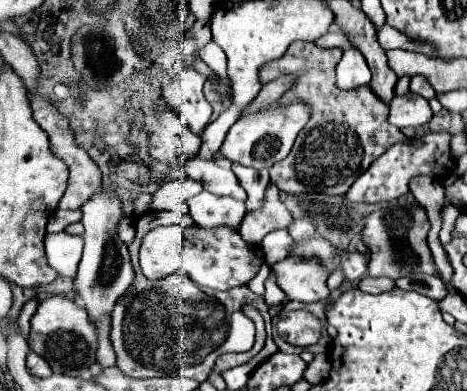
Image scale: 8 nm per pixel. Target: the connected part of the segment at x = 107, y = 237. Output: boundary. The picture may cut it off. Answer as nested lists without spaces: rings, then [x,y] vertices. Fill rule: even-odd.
[[[95,193],[83,207],[83,219],[81,223],[85,225],[85,233],[83,233],[83,239],[85,239],[85,249],[83,249],[83,257],[81,257],[81,263],[79,263],[79,269],[77,269],[77,275],[73,279],[73,285],[75,285],[75,291],[77,295],[85,301],[85,309],[87,309],[87,315],[91,319],[91,323],[97,327],[97,333],[99,333],[99,327],[101,327],[101,319],[111,315],[113,311],[113,305],[117,303],[117,299],[127,291],[127,287],[131,285],[133,281],[133,267],[129,263],[129,253],[127,253],[127,245],[117,237],[117,223],[119,219],[123,217],[123,211],[121,211],[121,201],[117,199],[115,193]]]

